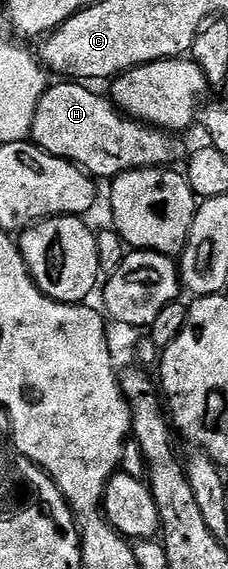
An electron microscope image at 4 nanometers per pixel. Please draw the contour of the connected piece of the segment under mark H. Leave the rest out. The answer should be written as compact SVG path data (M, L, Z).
M57 83L46 88L43 98L39 98L39 110L35 110L35 122L31 133L32 143L47 154L69 160L77 167L84 168L94 178L102 178L101 176L112 178L136 168L177 166L177 163L180 165L186 159L187 147L185 148L180 135L163 132L160 128L151 128L148 124L142 124L140 120L130 120L119 111L108 95L100 96L84 83Z

